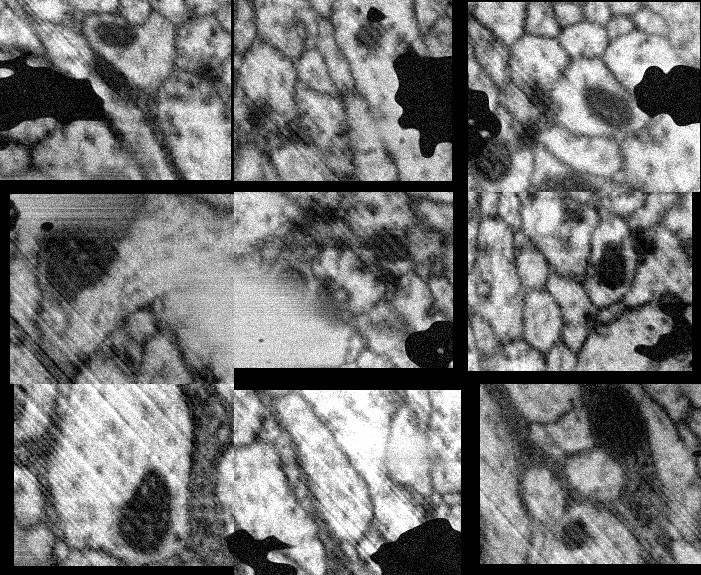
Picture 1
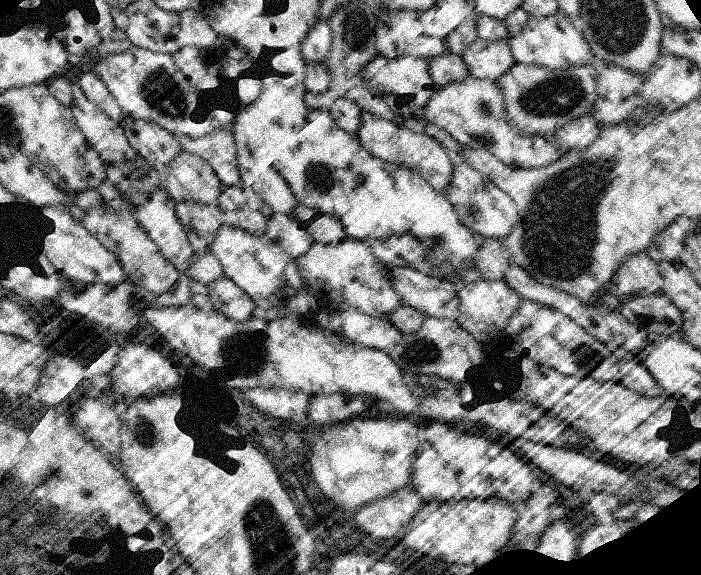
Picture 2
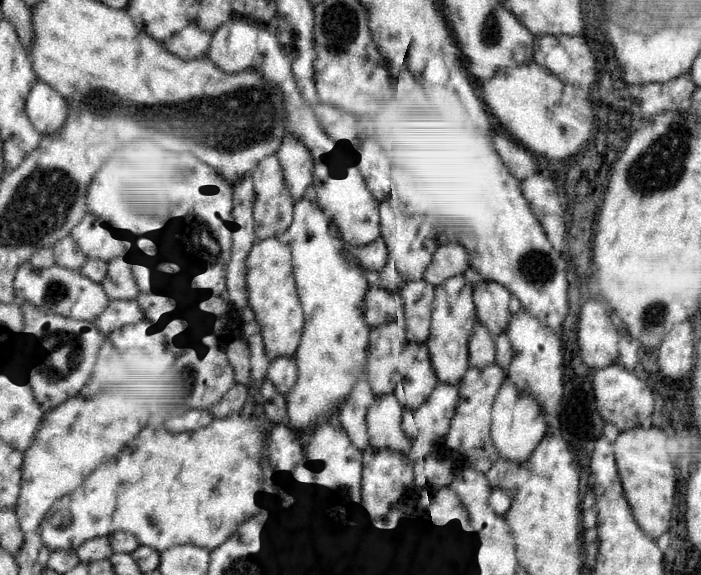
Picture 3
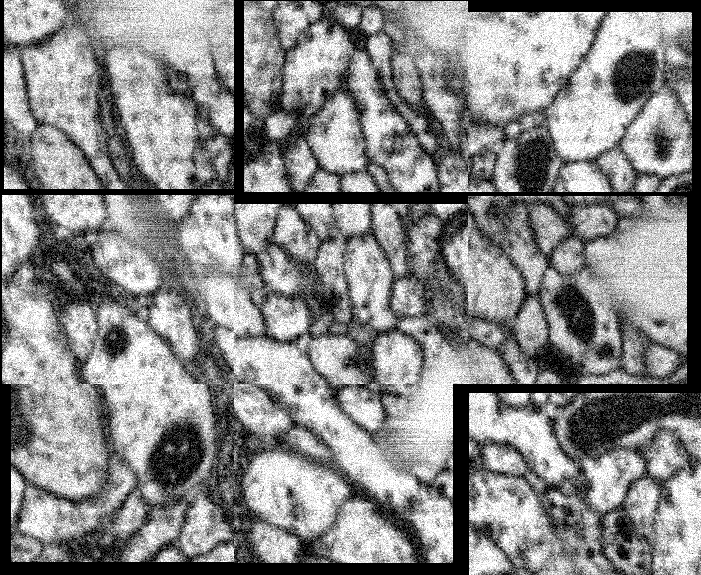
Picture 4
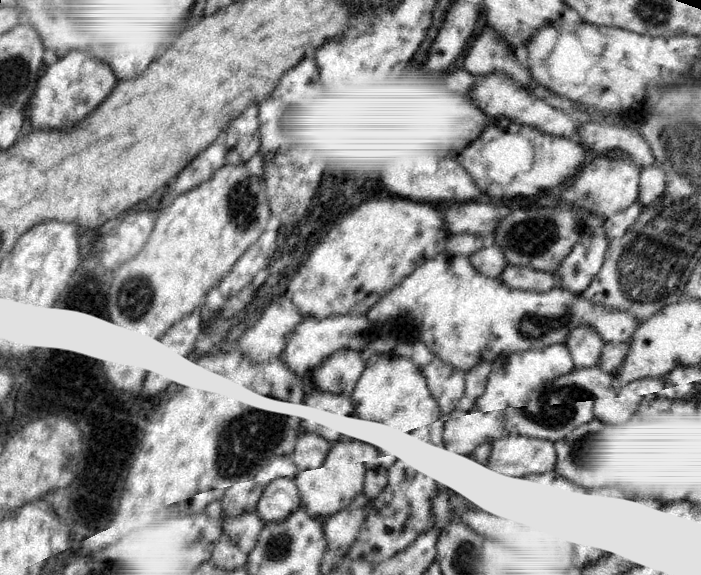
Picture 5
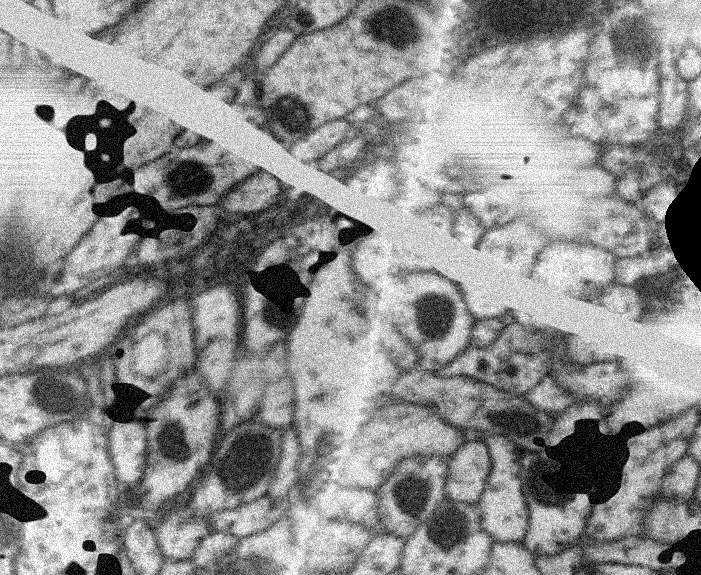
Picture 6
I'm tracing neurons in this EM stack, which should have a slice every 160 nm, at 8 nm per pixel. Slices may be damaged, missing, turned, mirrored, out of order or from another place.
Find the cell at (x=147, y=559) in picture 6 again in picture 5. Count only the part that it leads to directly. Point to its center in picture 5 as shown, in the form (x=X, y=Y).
(x=598, y=138)

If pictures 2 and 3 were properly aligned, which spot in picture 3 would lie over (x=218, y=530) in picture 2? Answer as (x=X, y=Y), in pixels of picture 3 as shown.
(x=697, y=182)

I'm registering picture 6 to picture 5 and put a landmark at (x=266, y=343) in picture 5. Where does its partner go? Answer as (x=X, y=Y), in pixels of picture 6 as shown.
(x=393, y=165)

